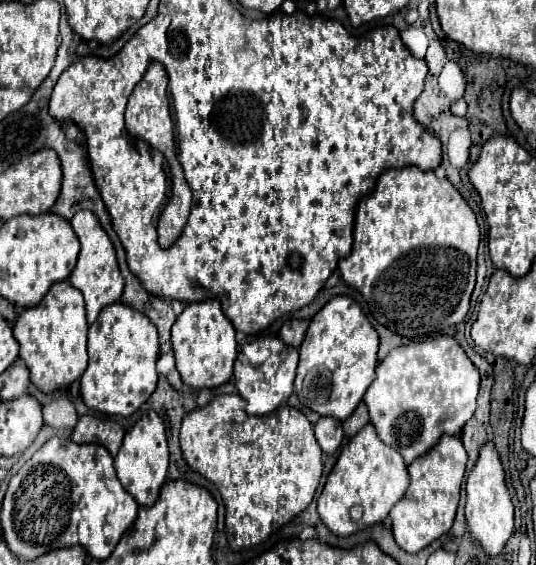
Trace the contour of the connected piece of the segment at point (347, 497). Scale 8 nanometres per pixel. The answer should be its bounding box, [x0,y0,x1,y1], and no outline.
[317,423,409,537]

